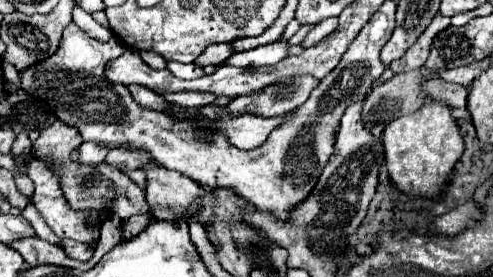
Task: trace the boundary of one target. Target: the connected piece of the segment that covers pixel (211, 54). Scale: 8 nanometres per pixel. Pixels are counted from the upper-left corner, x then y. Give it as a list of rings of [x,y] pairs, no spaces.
[[[219,43],[219,45],[211,45],[205,49],[205,53],[201,53],[195,59],[195,65],[205,67],[205,65],[221,65],[225,59],[229,59],[233,55],[233,49],[229,43]]]

